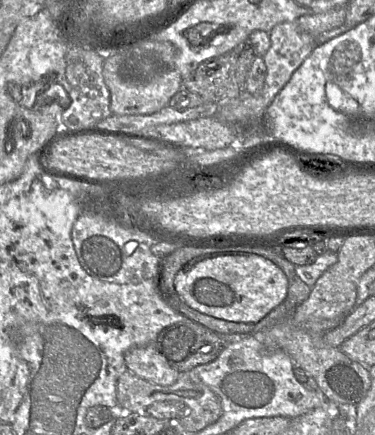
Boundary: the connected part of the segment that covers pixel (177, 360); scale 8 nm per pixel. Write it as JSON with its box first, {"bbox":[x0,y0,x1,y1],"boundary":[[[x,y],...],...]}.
{"bbox":[158,319,223,372],"boundary":[[[186,319],[164,329],[158,347],[171,367],[184,372],[215,360],[223,349],[223,341],[220,334]]]}

